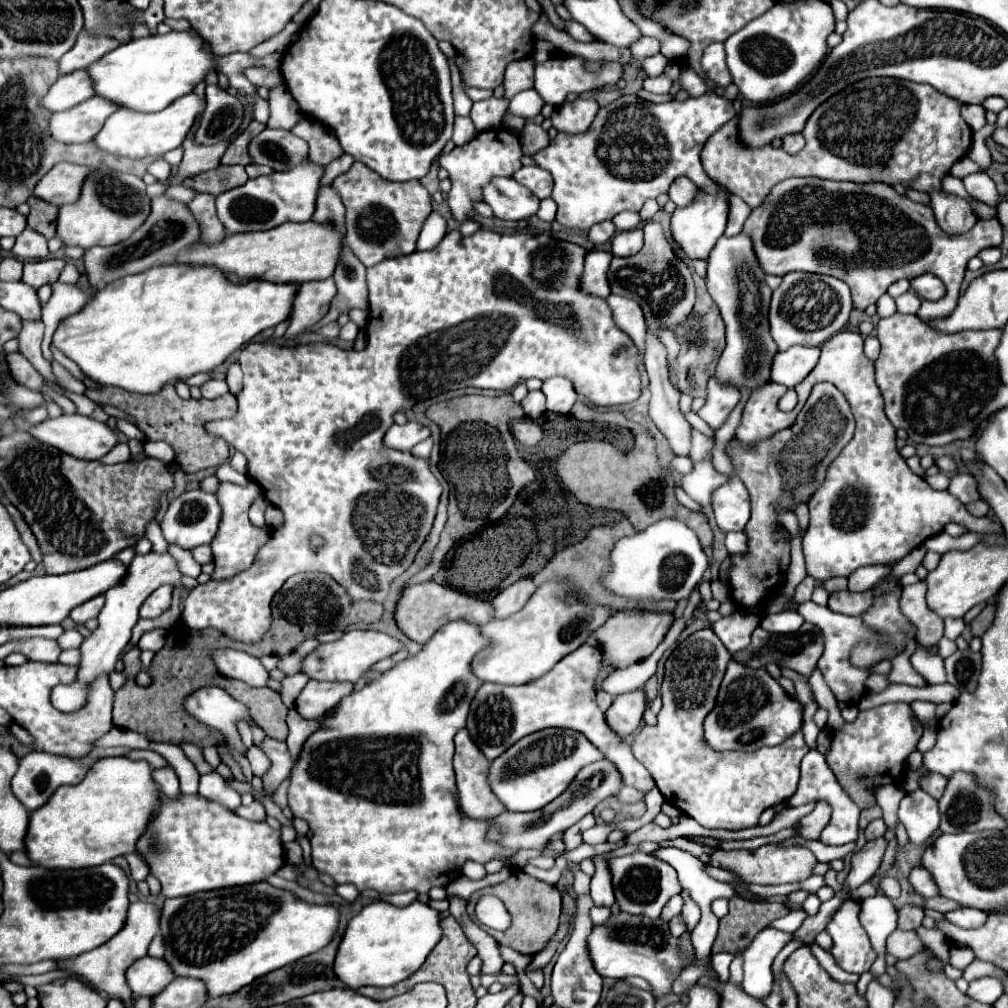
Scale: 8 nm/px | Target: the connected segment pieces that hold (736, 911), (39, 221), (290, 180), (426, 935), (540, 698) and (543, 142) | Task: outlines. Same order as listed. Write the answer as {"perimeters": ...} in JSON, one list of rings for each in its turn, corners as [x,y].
{"perimeters":[[[[733,897],[729,901],[729,913],[719,919],[719,933],[713,943],[713,953],[737,953],[747,949],[763,927],[769,927],[773,919],[779,919],[787,913],[789,909],[783,903],[753,903]]],[[[31,195],[27,199],[27,203],[31,205],[31,213],[27,215],[27,225],[31,229],[39,231],[41,235],[45,235],[47,239],[51,239],[55,235],[55,221],[57,221],[59,207],[53,203],[47,203],[35,195]]],[[[307,161],[301,167],[295,167],[291,171],[249,179],[245,185],[219,195],[217,217],[229,233],[267,231],[287,221],[297,221],[297,223],[309,221],[315,211],[315,197],[319,191],[321,175],[323,175],[323,167]]],[[[373,901],[355,915],[343,933],[339,951],[335,955],[335,977],[347,987],[389,987],[413,975],[429,951],[441,939],[439,913],[425,903],[413,901],[407,907],[393,907],[383,901]]],[[[581,645],[571,655],[563,657],[549,673],[531,683],[517,687],[483,683],[471,701],[467,731],[483,755],[487,759],[495,759],[521,737],[535,731],[547,727],[575,729],[583,733],[595,747],[599,747],[599,751],[603,751],[609,761],[615,763],[625,785],[633,785],[647,793],[655,787],[649,771],[633,757],[625,739],[615,737],[615,733],[607,727],[605,713],[595,703],[595,677],[601,669],[601,651],[597,647]]],[[[527,125],[525,135],[521,135],[521,143],[523,143],[525,155],[535,155],[537,151],[549,145],[549,137],[547,137],[547,131],[543,131],[539,125]]]]}

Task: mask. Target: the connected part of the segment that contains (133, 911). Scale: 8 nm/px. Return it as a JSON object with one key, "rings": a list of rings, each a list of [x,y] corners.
{"rings":[[[137,901],[129,907],[125,927],[111,941],[107,941],[103,947],[97,947],[93,951],[83,953],[75,959],[59,961],[59,967],[63,971],[71,971],[71,973],[77,973],[77,975],[85,977],[99,991],[105,991],[105,993],[109,993],[113,997],[121,997],[121,999],[131,999],[131,989],[127,987],[125,971],[133,961],[147,955],[147,947],[149,947],[151,939],[157,935],[157,931],[159,931],[159,911],[157,911],[157,907],[151,905],[151,903]]]}

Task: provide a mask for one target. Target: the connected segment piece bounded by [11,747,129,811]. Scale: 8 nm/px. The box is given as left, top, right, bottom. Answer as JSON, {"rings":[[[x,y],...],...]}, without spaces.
{"rings":[[[93,749],[87,757],[79,759],[79,761],[73,761],[69,757],[59,757],[59,755],[51,755],[51,753],[45,753],[45,751],[31,751],[27,753],[21,761],[19,761],[19,769],[17,773],[13,775],[11,779],[11,789],[13,789],[13,795],[29,809],[37,809],[41,807],[49,797],[51,793],[61,787],[61,785],[67,785],[67,783],[79,783],[85,775],[85,771],[99,759],[99,757],[109,757],[109,755],[123,755],[125,751],[129,749]]]}

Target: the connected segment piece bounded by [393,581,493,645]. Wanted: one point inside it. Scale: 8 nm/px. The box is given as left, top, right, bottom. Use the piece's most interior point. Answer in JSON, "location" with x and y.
{"location":[422,609]}

